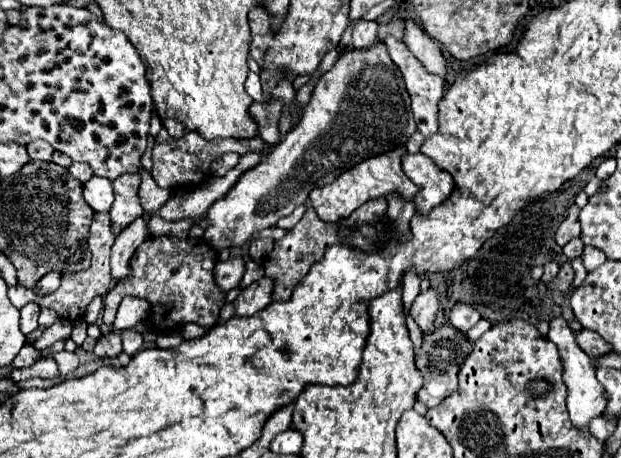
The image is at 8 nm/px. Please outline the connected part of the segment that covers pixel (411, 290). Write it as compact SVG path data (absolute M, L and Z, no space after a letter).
M411 270L405 274L405 278L403 278L403 294L401 294L401 302L403 302L403 314L407 316L407 312L409 312L409 308L411 308L411 304L413 304L413 300L417 298L417 294L419 294L419 276L417 274L413 274Z

